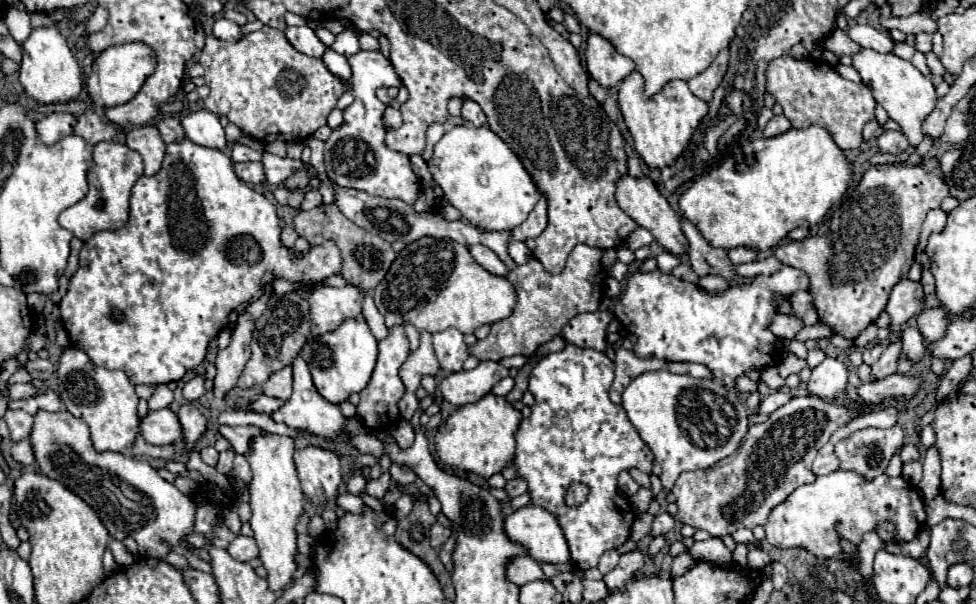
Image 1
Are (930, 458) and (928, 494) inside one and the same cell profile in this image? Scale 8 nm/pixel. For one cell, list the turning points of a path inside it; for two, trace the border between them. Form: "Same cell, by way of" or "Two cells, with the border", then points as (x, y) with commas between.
Same cell, by way of (928, 476)

